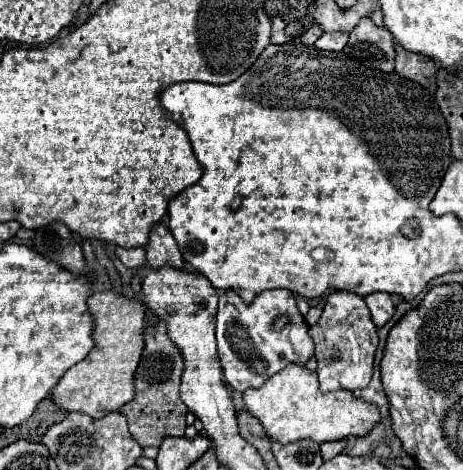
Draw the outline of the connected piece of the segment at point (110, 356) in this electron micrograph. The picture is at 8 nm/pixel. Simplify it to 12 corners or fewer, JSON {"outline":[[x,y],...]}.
{"outline":[[87,299],[95,345],[51,391],[59,409],[105,417],[133,399],[145,307]]}

